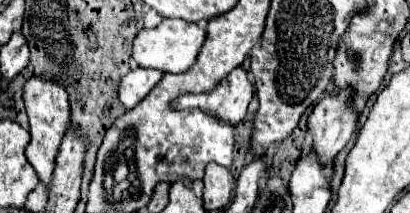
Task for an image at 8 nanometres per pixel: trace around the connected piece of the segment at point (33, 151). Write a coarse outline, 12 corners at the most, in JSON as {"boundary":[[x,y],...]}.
{"boundary":[[31,78],[23,100],[31,124],[25,150],[41,182],[71,126],[67,92]]}

